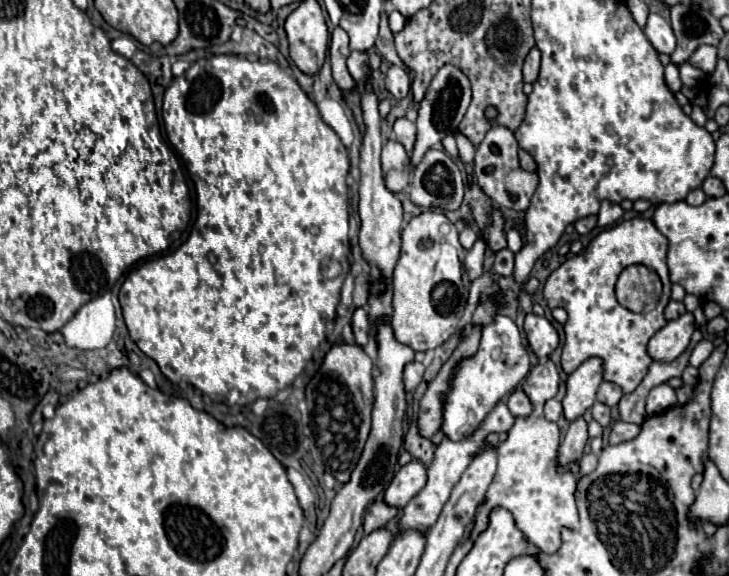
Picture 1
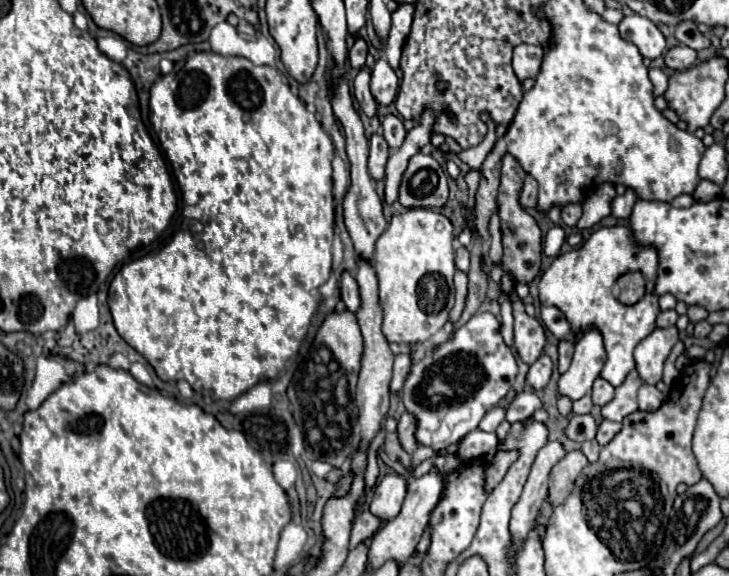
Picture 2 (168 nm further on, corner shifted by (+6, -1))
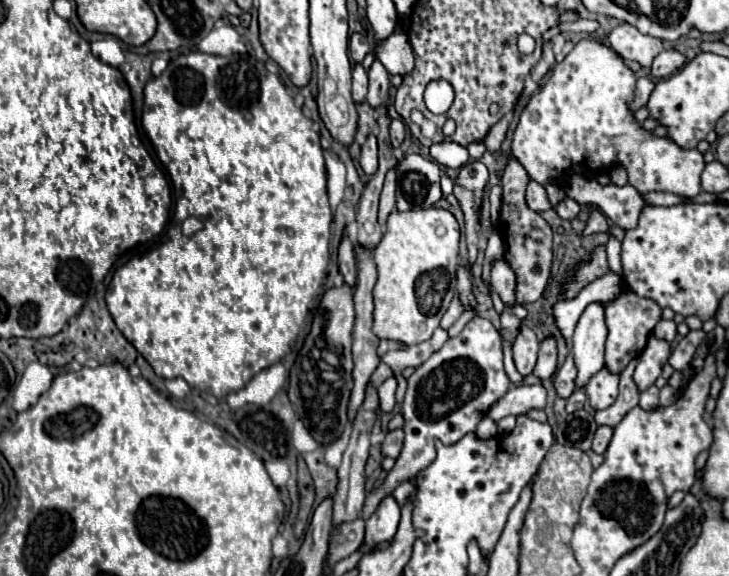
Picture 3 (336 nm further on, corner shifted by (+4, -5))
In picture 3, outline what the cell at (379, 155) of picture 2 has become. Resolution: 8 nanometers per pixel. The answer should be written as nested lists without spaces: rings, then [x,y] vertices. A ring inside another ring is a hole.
[[[369,135],[367,141],[361,145],[361,167],[367,175],[373,175],[377,171],[377,139],[375,139],[375,135]]]

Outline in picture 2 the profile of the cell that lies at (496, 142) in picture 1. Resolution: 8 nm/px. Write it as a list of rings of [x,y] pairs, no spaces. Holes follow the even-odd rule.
[[[531,175],[525,177],[525,183],[523,183],[521,195],[519,195],[519,203],[521,203],[525,209],[535,207],[535,203],[537,203],[537,181],[535,181]]]

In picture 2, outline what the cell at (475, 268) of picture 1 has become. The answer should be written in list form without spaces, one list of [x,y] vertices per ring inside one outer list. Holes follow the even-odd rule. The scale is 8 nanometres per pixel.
[[[457,271],[455,273],[455,307],[451,311],[451,321],[455,323],[463,311],[465,305],[465,297],[467,297],[467,273],[465,271]]]

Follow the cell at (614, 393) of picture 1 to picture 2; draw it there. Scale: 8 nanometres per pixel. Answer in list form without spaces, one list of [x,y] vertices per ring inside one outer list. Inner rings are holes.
[[[597,379],[595,383],[593,383],[593,403],[595,405],[607,405],[611,399],[613,399],[613,387],[611,387],[611,383],[607,383],[605,379]]]

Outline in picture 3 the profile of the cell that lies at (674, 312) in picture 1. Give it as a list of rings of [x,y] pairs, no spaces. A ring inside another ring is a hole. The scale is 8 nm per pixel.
[[[659,321],[655,325],[655,329],[653,329],[653,335],[671,343],[675,339],[675,335],[677,335],[677,325],[673,321]]]

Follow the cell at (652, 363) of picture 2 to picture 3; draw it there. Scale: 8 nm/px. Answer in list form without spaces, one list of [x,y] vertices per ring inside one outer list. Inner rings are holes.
[[[651,335],[641,353],[641,359],[635,367],[635,373],[633,373],[633,381],[639,389],[639,393],[655,383],[655,379],[661,375],[661,367],[667,363],[669,355],[671,355],[669,343]]]

